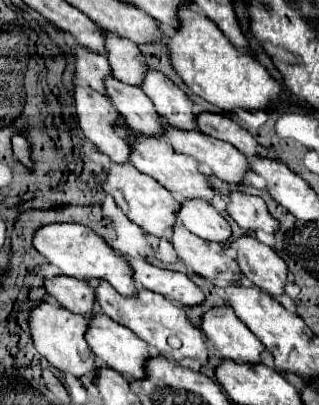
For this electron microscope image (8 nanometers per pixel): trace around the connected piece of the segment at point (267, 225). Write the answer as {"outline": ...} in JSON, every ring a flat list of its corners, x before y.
{"outline":[[232,192,230,194,230,204,228,204,228,214,234,218,234,222,250,232,264,230,264,232,278,232,280,224,270,216,264,200,260,196,250,196,242,192]]}

